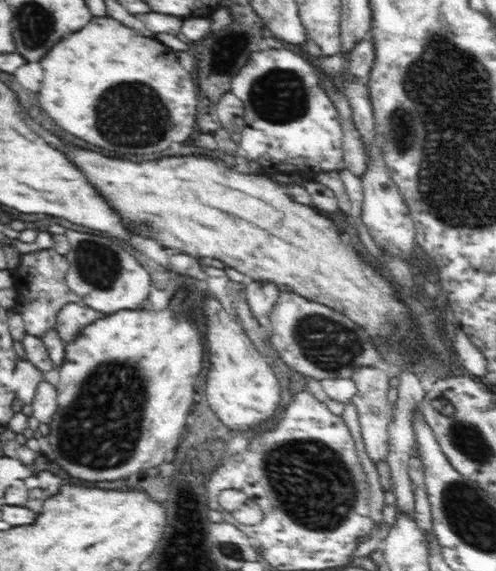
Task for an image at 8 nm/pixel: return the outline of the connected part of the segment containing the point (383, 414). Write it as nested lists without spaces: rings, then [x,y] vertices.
[[[373,366],[359,367],[351,377],[356,385],[356,392],[352,397],[352,402],[358,411],[364,448],[369,459],[375,465],[381,463],[388,456],[388,425],[394,408],[394,404],[391,404],[387,396],[390,388],[390,377],[391,372],[381,371],[381,369]]]

